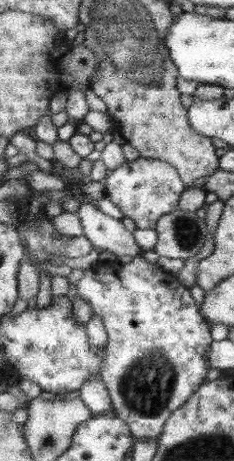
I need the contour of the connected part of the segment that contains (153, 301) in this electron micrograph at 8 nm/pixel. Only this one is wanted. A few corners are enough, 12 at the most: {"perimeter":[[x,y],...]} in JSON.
{"perimeter":[[142,255],[75,288],[108,335],[99,374],[135,439],[210,369],[190,288]]}

